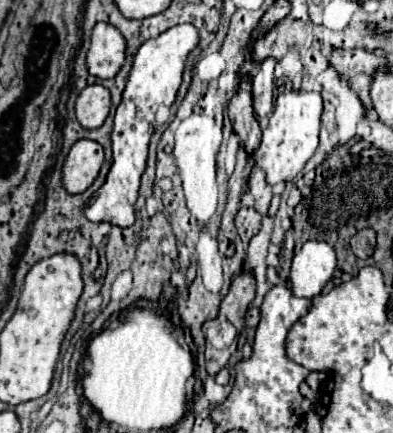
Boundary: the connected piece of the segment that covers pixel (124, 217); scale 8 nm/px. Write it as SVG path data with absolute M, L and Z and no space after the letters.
M178 24L156 38L148 38L136 52L122 102L116 108L112 130L112 166L104 186L96 192L84 214L90 222L110 222L120 228L134 224L134 202L138 196L140 176L146 168L148 142L154 132L154 116L160 104L174 104L176 92L182 84L182 70L186 56L198 46L198 30L192 24Z

